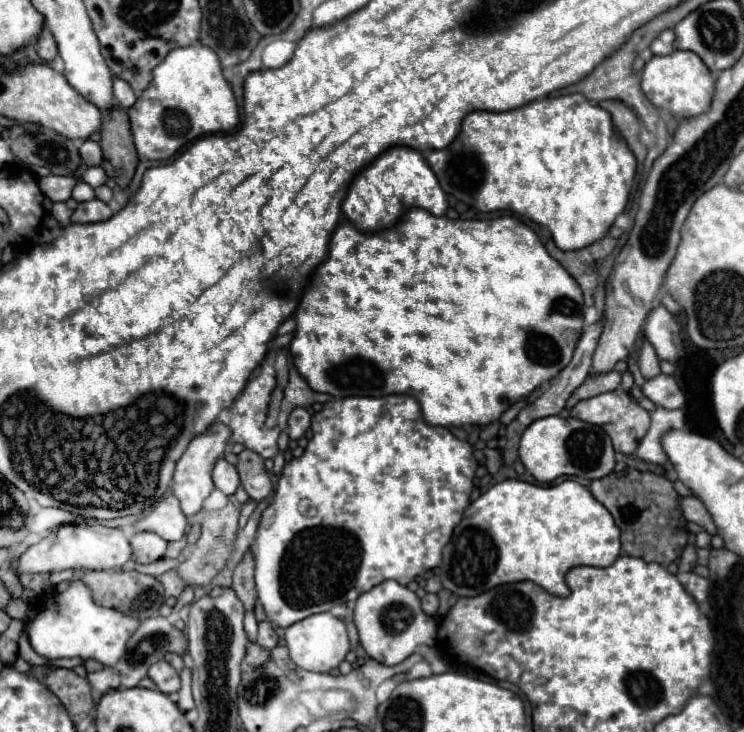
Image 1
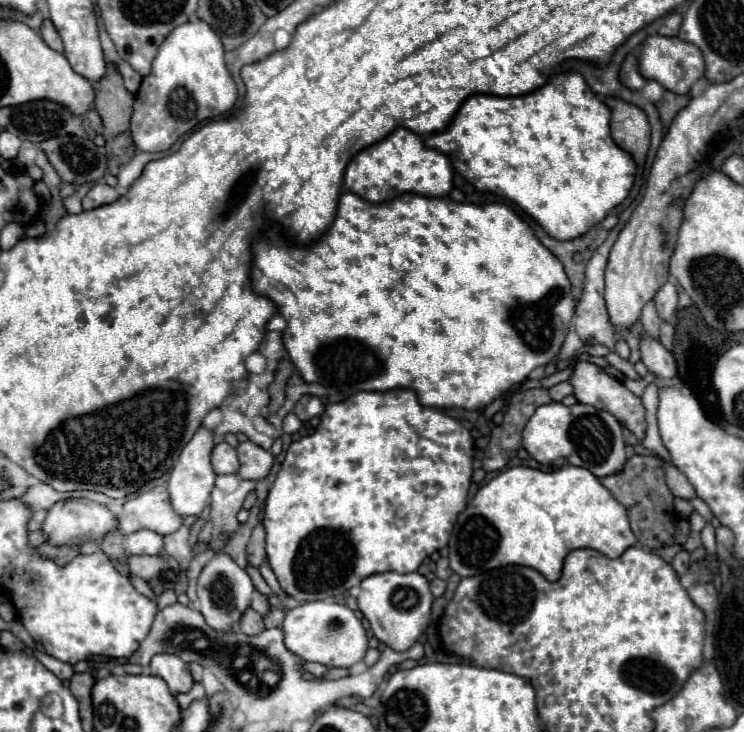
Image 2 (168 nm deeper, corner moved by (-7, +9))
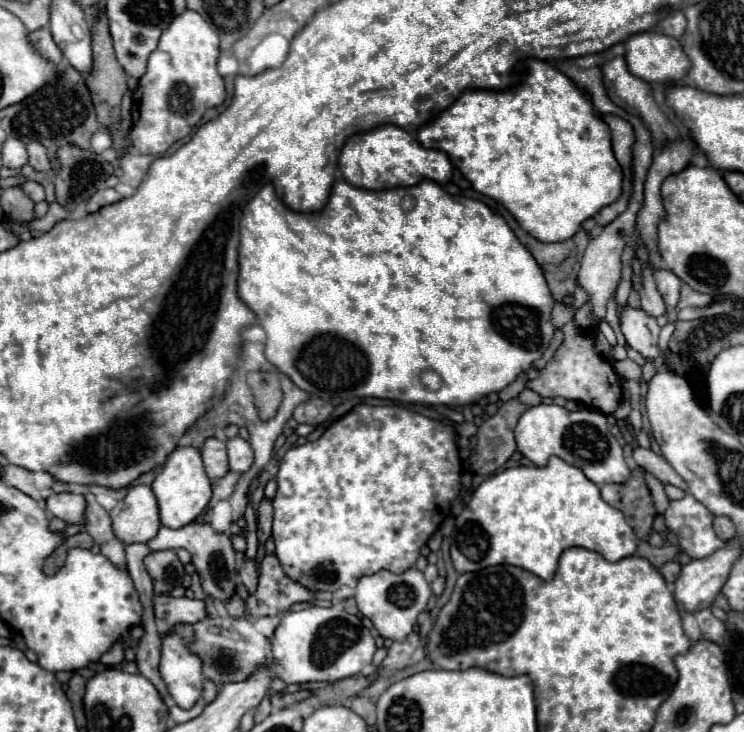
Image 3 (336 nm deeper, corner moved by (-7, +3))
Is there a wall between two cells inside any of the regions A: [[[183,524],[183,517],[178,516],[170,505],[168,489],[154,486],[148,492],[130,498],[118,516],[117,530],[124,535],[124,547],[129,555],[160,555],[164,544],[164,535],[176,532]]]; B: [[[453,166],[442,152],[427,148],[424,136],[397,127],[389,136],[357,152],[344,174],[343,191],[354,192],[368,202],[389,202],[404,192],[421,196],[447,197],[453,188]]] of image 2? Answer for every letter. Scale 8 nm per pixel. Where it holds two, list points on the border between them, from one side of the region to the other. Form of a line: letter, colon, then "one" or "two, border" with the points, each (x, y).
A: two, border (124, 535), (144, 528), (156, 531), (163, 537)
B: one

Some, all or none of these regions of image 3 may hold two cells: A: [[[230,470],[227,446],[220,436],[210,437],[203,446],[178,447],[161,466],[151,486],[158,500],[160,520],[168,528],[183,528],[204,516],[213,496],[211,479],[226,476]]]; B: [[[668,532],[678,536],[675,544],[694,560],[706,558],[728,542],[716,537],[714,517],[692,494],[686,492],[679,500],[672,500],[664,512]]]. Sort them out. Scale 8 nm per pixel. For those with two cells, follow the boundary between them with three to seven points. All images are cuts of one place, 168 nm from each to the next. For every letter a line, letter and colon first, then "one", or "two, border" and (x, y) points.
A: two, border (199, 449), (205, 473), (210, 479)
B: one

